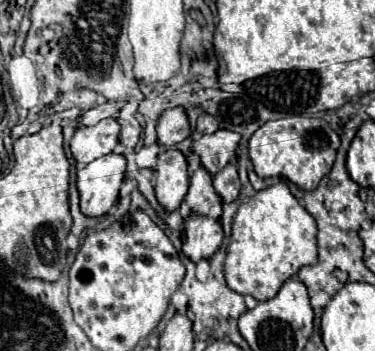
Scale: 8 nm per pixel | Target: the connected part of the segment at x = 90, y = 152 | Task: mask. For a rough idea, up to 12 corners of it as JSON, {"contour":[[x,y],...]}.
{"contour":[[104,119],[78,127],[70,141],[76,163],[112,153],[120,125]]}

